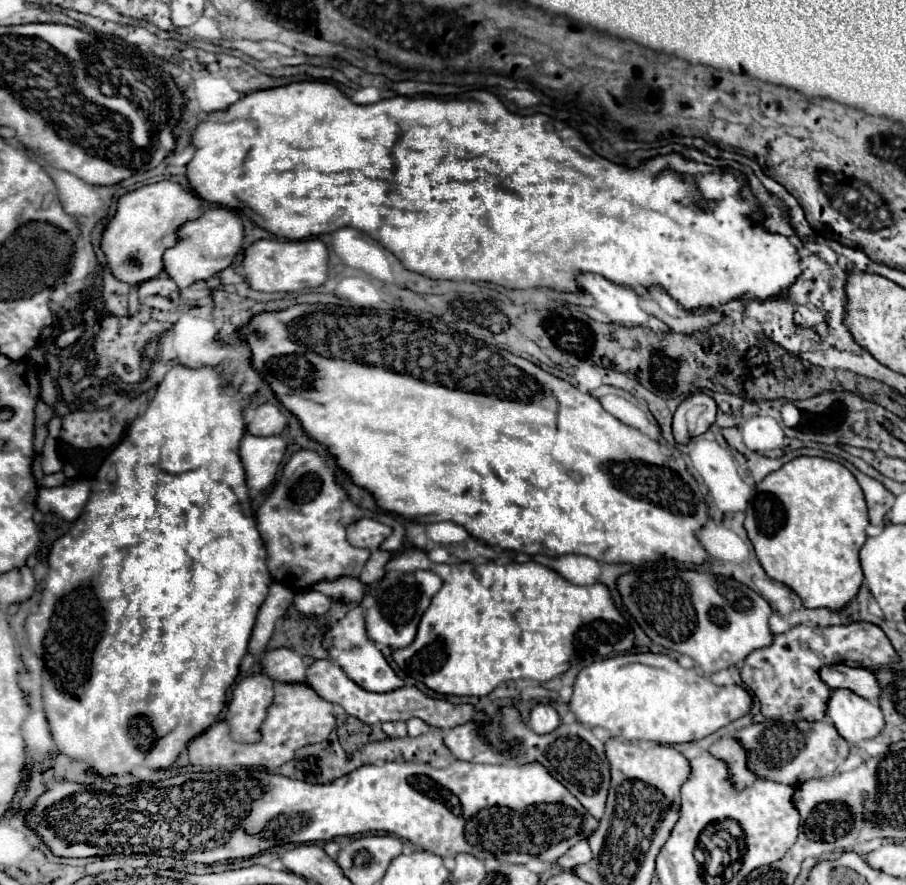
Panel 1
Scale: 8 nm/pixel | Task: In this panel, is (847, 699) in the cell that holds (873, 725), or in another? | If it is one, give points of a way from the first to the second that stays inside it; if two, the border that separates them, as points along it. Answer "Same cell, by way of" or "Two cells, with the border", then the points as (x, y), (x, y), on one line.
Same cell, by way of (848, 707)

